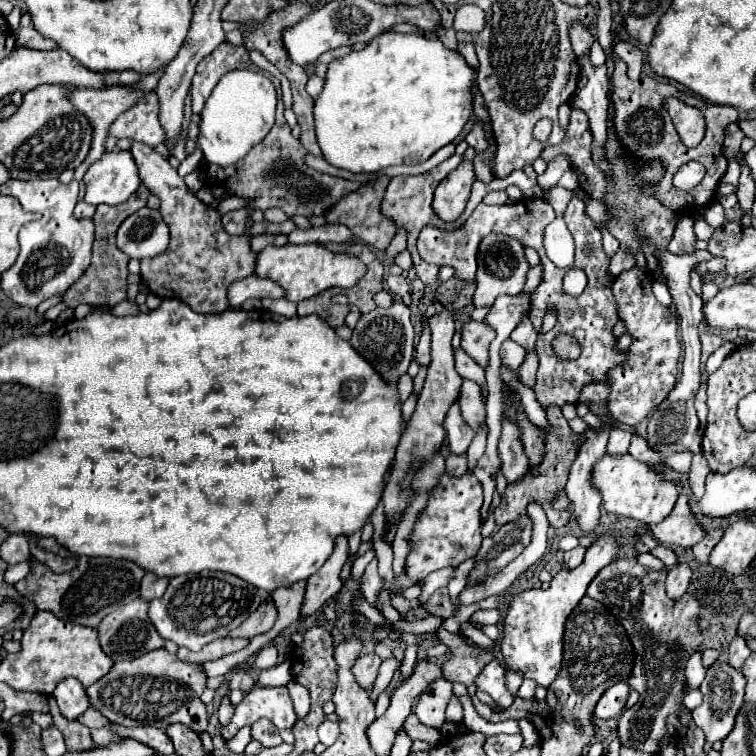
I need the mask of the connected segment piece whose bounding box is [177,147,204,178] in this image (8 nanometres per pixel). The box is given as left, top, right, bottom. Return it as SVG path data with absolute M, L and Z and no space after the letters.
M197 147L193 154L180 163L177 169L178 174L184 178L201 165L203 158L202 151Z

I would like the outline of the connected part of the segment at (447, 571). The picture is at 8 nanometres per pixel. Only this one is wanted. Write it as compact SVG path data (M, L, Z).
M451 566L451 568L443 568L443 570L437 570L437 572L429 574L429 576L425 578L425 582L421 584L423 592L421 592L419 602L427 602L427 600L429 600L429 596L431 596L437 588L447 586L447 584L449 584L449 578L453 576L453 572L455 572L455 568Z

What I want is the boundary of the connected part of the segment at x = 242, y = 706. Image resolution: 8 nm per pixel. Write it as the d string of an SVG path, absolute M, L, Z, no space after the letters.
M287 686L279 688L255 688L237 706L231 722L221 728L221 736L231 740L241 726L251 726L259 718L267 718L275 728L291 728L297 722L293 702Z

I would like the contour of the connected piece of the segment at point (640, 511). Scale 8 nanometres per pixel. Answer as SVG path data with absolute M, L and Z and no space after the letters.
M605 454L595 472L591 472L593 488L601 492L603 508L617 516L629 516L645 524L657 524L669 516L677 500L677 486L667 480L663 474L653 472L647 464L635 460L633 456L611 456Z

